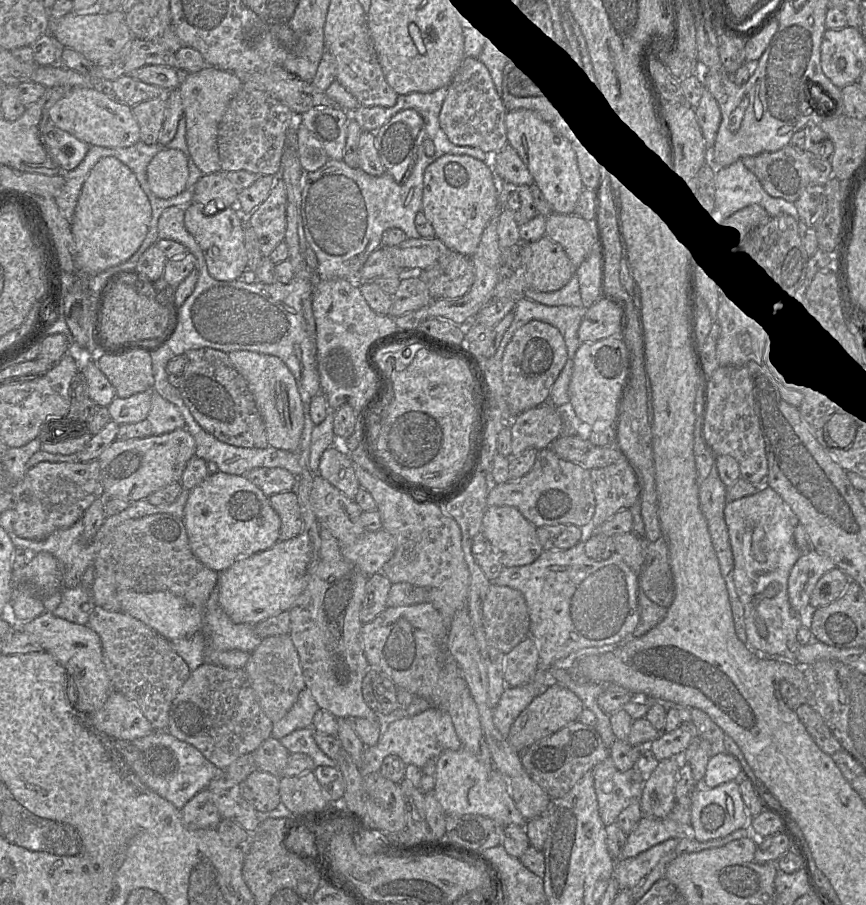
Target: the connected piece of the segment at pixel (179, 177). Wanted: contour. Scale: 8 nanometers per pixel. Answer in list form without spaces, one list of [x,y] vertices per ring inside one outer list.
[[[162,147],[147,167],[147,180],[152,193],[161,199],[172,198],[186,188],[188,162],[179,149]]]

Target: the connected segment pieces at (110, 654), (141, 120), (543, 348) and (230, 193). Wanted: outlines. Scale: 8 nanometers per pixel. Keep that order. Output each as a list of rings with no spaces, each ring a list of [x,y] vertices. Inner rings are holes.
[[[95,606],[91,610],[86,626],[100,637],[103,662],[113,690],[133,701],[151,723],[154,730],[167,730],[172,701],[190,676],[188,665],[175,652],[170,641],[129,614],[122,611],[108,611],[100,606]]]
[[[166,93],[162,97],[136,104],[132,112],[140,128],[140,140],[146,144],[158,143],[165,120]]]
[[[532,320],[514,333],[502,358],[502,375],[507,391],[510,419],[530,408],[549,402],[550,389],[566,361],[567,348],[564,339],[554,326]]]
[[[225,171],[203,174],[194,186],[192,202],[217,210],[236,207],[239,190],[227,179]]]

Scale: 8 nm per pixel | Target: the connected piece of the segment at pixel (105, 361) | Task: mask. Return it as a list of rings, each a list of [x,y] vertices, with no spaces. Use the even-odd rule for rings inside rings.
[[[134,350],[120,356],[102,354],[97,366],[115,387],[119,398],[153,390],[155,379],[150,353]]]

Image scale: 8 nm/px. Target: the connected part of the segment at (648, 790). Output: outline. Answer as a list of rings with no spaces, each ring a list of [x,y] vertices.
[[[671,756],[659,761],[651,772],[640,797],[643,817],[664,818],[672,810],[680,763],[681,756]]]

